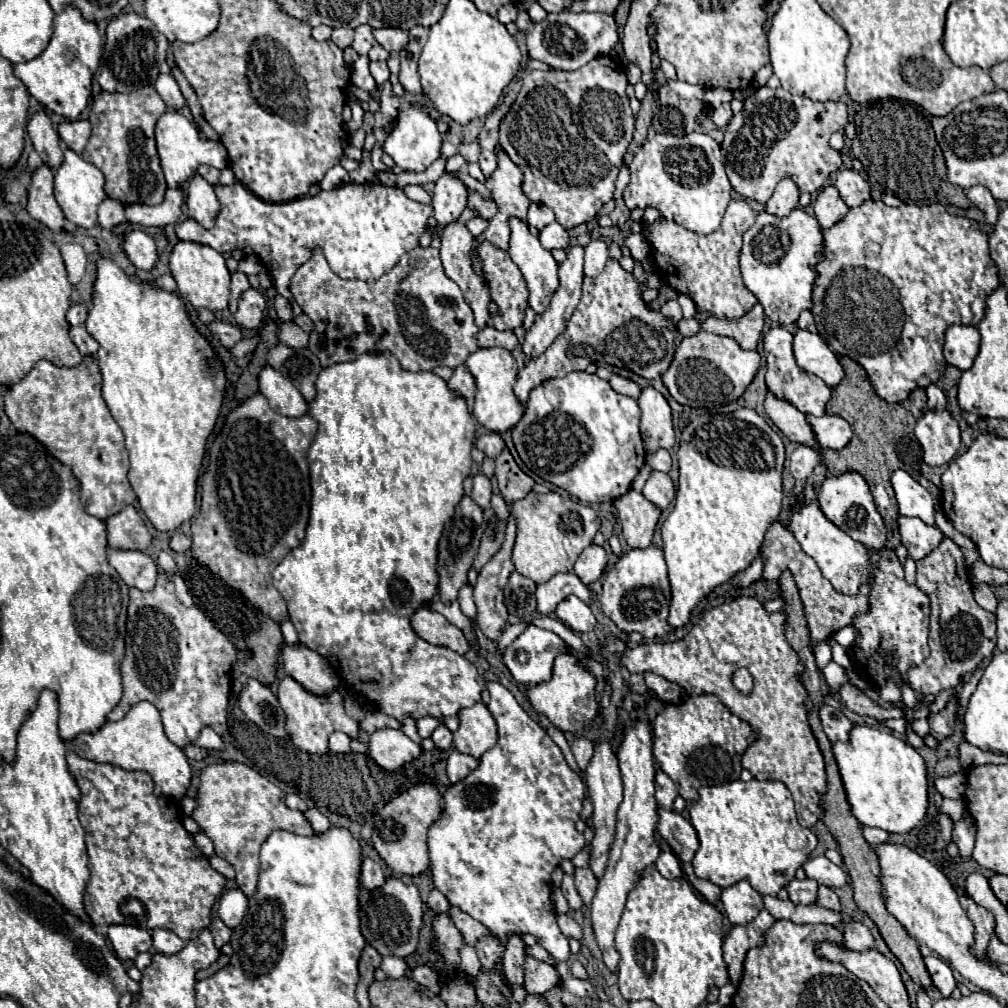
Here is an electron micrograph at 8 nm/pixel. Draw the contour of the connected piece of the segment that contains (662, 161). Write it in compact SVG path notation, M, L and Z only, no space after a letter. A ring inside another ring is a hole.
M652 134L630 162L630 172L630 184L622 194L624 204L630 210L644 210L652 206L666 220L672 220L698 234L714 232L720 226L720 220L732 198L732 186L722 164L720 144L708 134Z

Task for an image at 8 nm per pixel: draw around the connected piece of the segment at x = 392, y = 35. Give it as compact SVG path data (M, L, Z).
M378 28L372 32L380 46L384 46L388 52L400 52L404 44L408 44L408 30L402 28Z

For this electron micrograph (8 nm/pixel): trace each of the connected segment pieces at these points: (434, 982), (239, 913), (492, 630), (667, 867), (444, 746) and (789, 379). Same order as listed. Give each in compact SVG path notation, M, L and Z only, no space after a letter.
M422 964L422 966L418 966L418 968L414 968L414 972L412 972L412 978L420 984L420 986L424 986L424 988L428 988L428 990L432 990L432 992L440 992L440 980L438 980L438 976L436 976L436 972L428 966L428 964Z
M228 890L220 898L218 916L228 928L236 928L248 912L248 898L242 890Z
M510 512L510 518L508 518L508 526L506 526L506 538L500 546L500 550L492 556L492 560L480 570L478 574L478 580L476 580L476 586L474 586L474 602L476 602L476 608L478 608L478 628L484 632L486 638L490 640L498 640L500 634L502 634L502 628L506 624L506 606L504 606L504 598L502 598L502 588L506 586L508 582L508 576L514 572L514 564L512 564L512 548L514 548L514 540L516 540L516 520L514 520L514 514Z
M668 850L660 852L660 856L654 862L654 866L664 878L680 878L682 876L682 868L680 868L678 858L672 852L668 852Z
M440 724L440 726L434 730L432 740L434 740L436 748L440 748L440 750L448 750L448 748L452 746L452 732L450 732L444 724Z
M774 324L764 334L764 354L766 354L766 386L768 386L768 390L774 392L776 396L788 400L804 414L814 414L814 416L824 414L824 406L830 400L830 388L818 376L810 376L802 368L798 368L796 360L792 358L792 334L788 330L784 330L782 326Z

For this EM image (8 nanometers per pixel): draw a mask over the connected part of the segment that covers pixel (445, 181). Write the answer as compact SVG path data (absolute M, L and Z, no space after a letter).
M444 172L444 176L436 182L434 196L432 196L432 208L434 208L434 218L440 228L448 226L454 222L462 210L466 208L466 186L452 178L452 174Z

